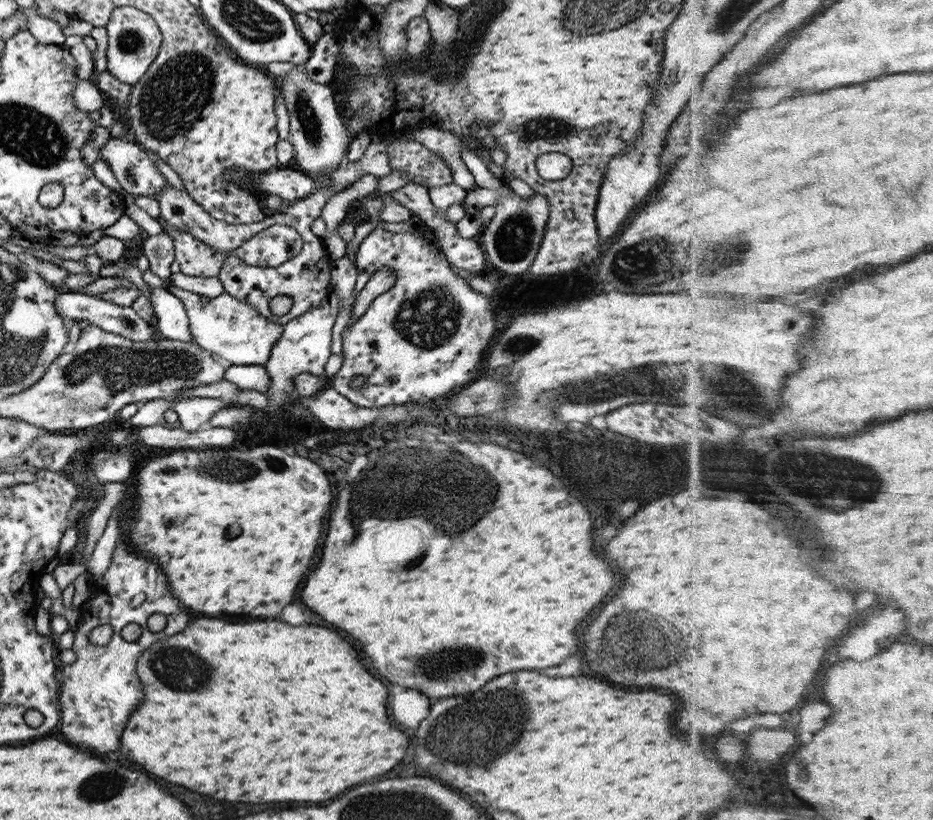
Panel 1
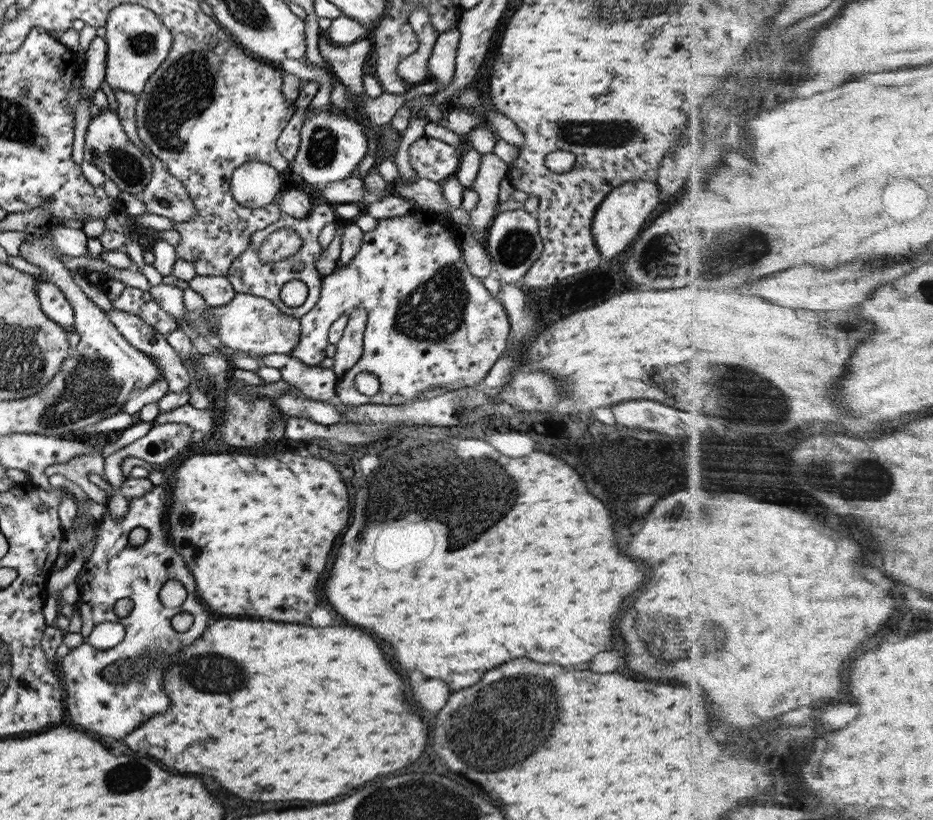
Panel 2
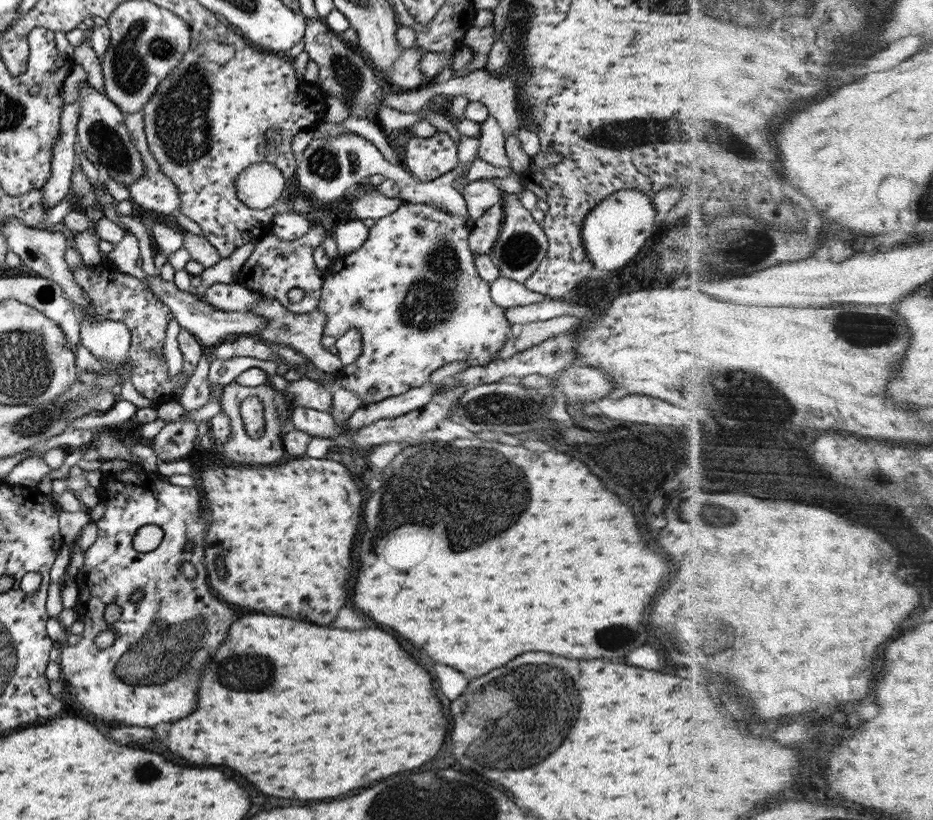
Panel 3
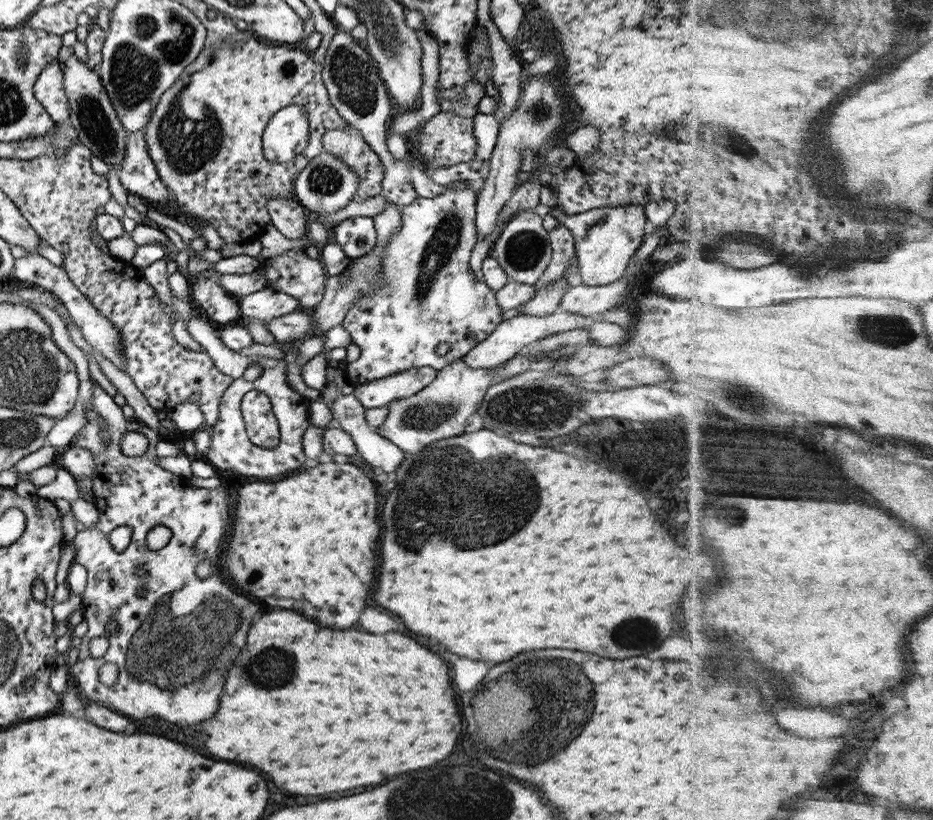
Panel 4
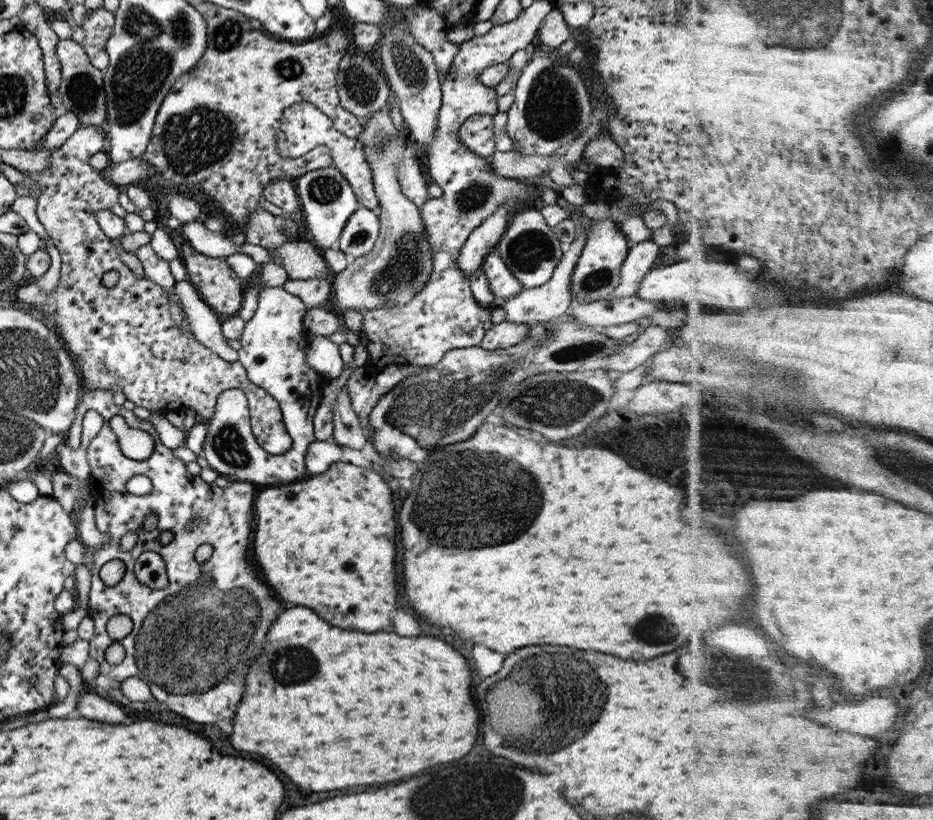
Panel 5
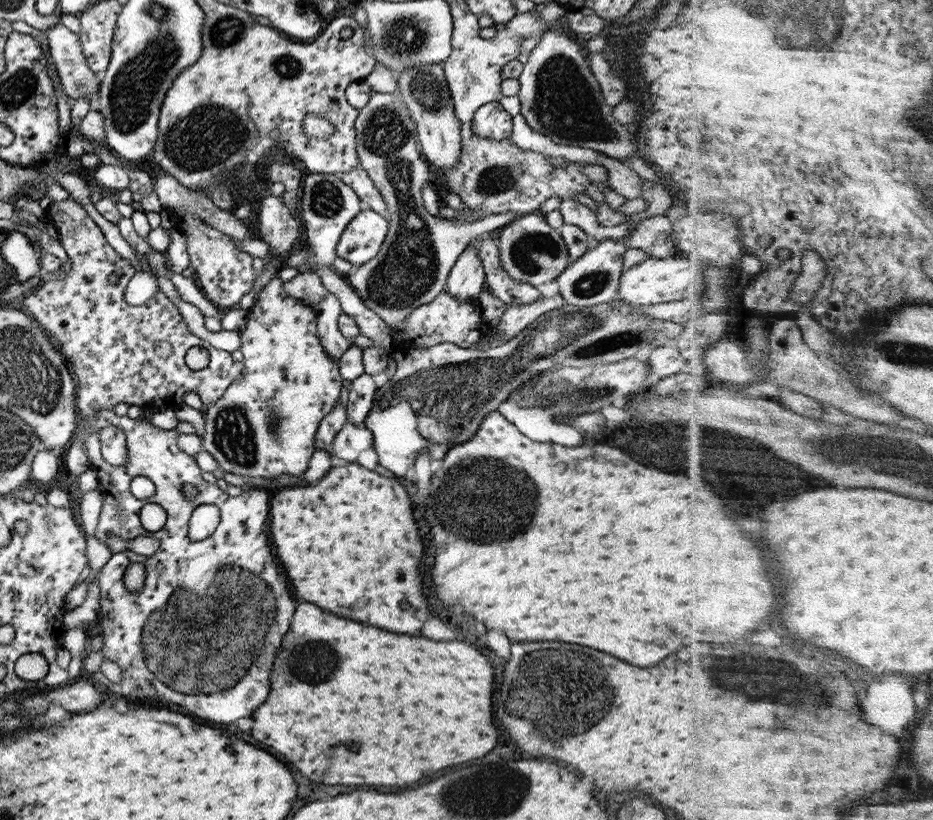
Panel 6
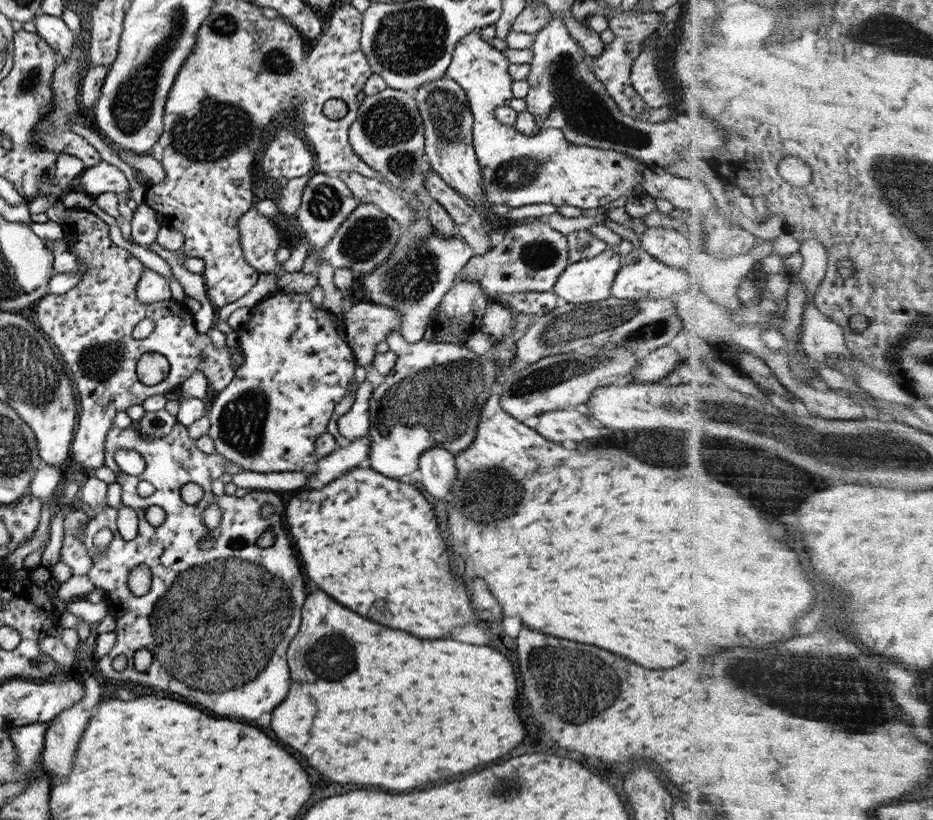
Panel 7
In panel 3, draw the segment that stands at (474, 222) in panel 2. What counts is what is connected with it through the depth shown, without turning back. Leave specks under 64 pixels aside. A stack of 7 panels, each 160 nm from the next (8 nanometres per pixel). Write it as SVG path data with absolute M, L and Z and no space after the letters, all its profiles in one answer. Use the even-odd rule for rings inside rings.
M488 114L486 120L480 124L481 136L479 136L479 147L477 158L484 160L487 164L497 168L507 168L508 158L504 151L504 138L497 120Z

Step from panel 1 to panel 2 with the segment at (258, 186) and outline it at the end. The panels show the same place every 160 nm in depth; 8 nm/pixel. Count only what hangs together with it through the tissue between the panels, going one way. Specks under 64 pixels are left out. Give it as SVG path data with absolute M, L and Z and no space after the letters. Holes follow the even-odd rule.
M355 175L338 180L337 182L330 182L323 188L319 188L319 193L322 195L328 205L348 205L349 203L359 204L361 206L380 200L382 197L392 195L393 188L386 187L378 194L369 194L363 189L362 179Z

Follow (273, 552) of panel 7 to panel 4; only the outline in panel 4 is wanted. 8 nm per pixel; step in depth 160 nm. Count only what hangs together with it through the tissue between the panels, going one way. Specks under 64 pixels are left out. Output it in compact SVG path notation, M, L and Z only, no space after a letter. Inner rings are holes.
M91 381L92 395L88 404L83 405L87 424L85 429L82 428L75 435L75 446L86 448L93 457L94 469L90 474L93 496L91 503L97 509L98 519L92 527L77 531L73 539L72 563L81 564L87 572L80 610L88 629L80 638L76 662L71 666L67 665L69 683L74 686L84 702L105 705L127 718L161 718L177 726L197 724L201 720L211 718L217 712L227 666L237 656L237 650L245 644L249 618L255 618L261 608L255 600L249 602L247 596L237 594L229 584L225 584L225 580L221 580L219 574L205 576L205 580L199 580L194 572L198 562L207 560L213 565L221 553L223 532L227 536L229 530L235 490L224 484L214 489L194 487L187 478L159 467L155 461L157 460L155 444L161 440L161 435L145 424L127 421L120 407L113 401L113 397L107 395L95 381ZM100 422L104 422L106 428L106 442L100 435ZM129 431L140 432L148 438L147 448L141 456L121 454L119 441L123 433ZM159 525L170 528L171 537L163 549L147 550L145 535L151 528ZM118 529L128 529L132 532L129 545L121 553L113 552L107 541L107 534ZM140 590L145 590L143 598L137 598L137 592ZM109 620L115 620L119 626L116 632L105 634L103 624ZM99 636L108 639L108 647L103 656L95 659L89 656L88 642ZM105 662L113 662L118 668L117 679L111 686L105 686L98 680L97 671Z

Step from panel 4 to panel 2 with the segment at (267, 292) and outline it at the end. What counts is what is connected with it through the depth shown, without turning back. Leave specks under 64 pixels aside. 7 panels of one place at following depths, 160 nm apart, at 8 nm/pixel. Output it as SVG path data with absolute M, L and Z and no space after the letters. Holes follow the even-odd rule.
M197 276L192 277L188 287L203 298L205 304L211 307L227 304L234 295L234 290L224 276Z

